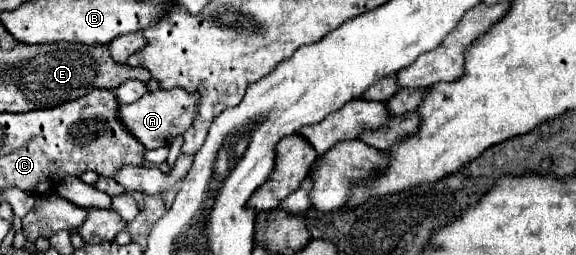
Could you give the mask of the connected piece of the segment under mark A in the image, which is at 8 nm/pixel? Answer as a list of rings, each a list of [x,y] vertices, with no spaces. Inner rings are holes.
[[[185,88],[155,90],[155,92],[147,92],[143,98],[139,98],[133,104],[121,106],[119,118],[127,126],[127,130],[131,130],[139,138],[139,142],[145,148],[153,150],[161,146],[169,146],[177,136],[181,136],[193,124],[197,116],[197,100],[201,100],[201,96],[197,96],[197,92],[185,92]]]

